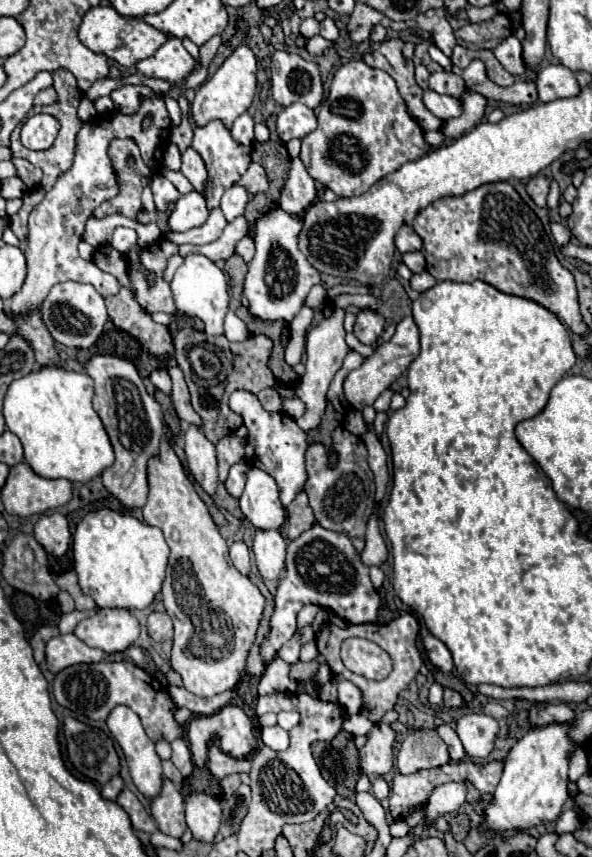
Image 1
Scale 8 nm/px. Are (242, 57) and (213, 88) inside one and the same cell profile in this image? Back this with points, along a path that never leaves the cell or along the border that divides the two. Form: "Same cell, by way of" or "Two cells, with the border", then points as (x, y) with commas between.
Same cell, by way of (234, 82)

